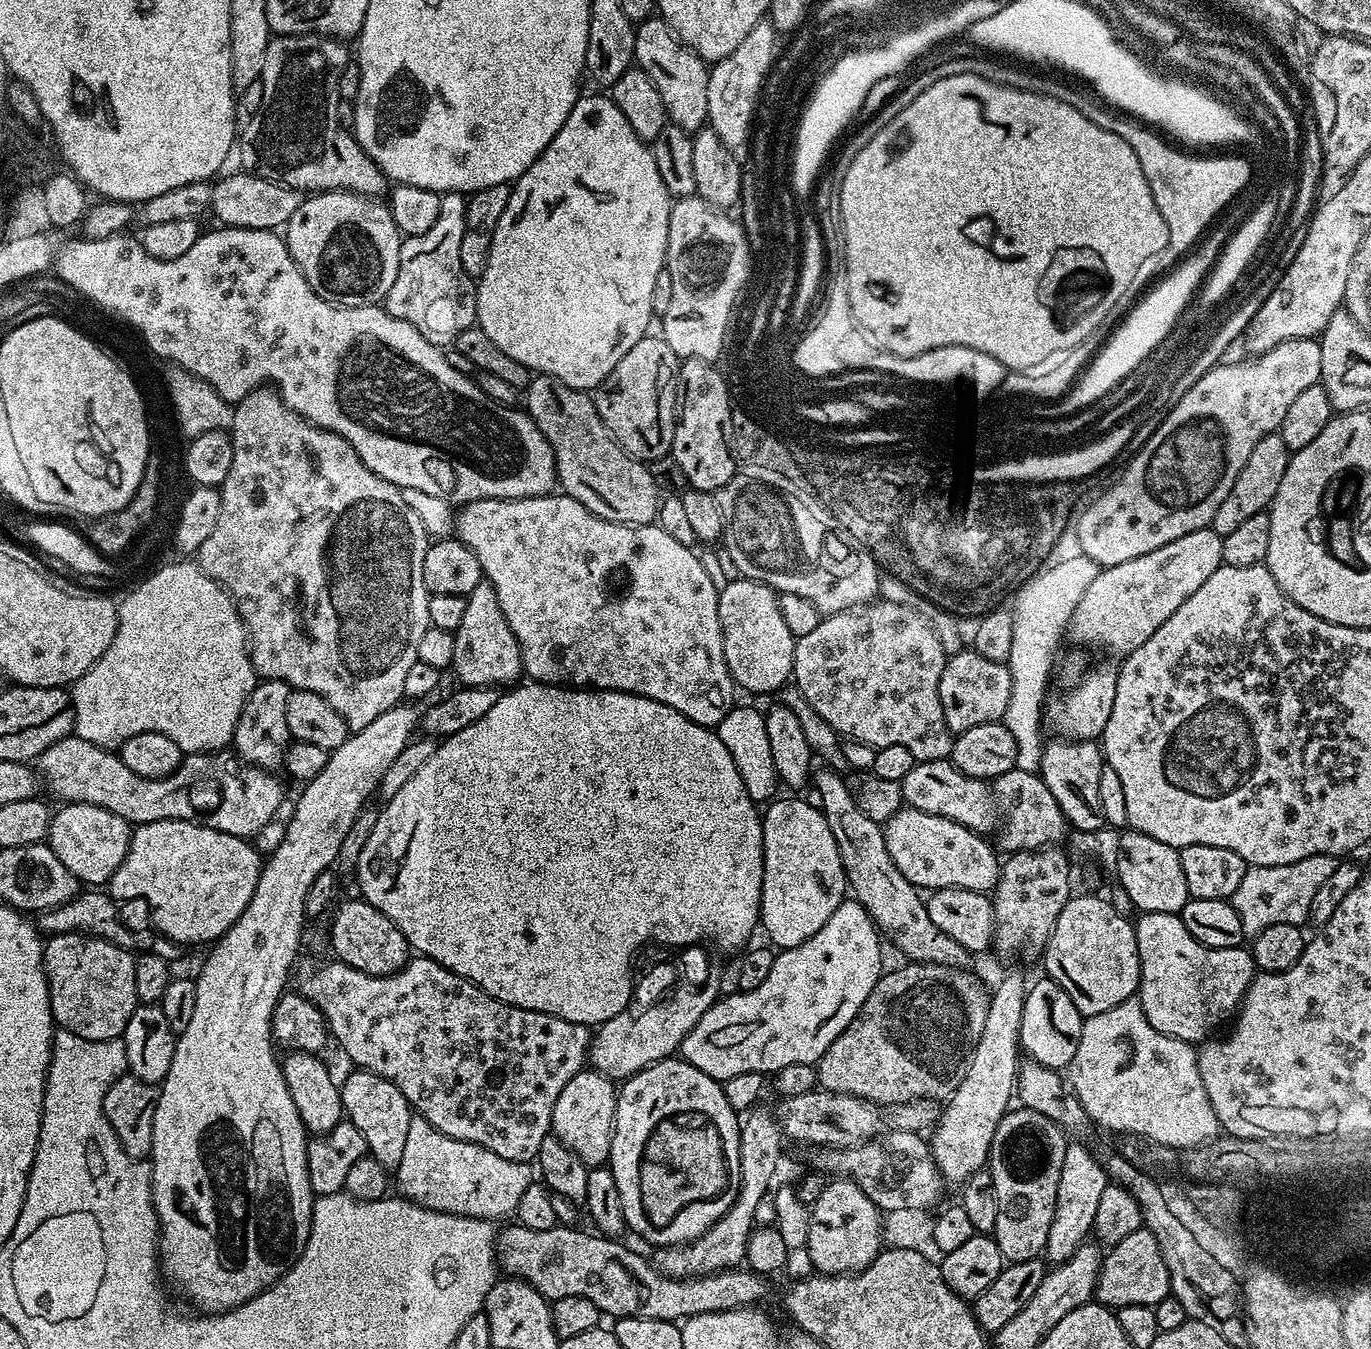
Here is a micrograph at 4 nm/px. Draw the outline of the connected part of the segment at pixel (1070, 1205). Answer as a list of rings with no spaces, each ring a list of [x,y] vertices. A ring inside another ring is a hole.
[[[1069,1143],[1066,1158],[1062,1158],[1062,1174],[1058,1174],[1058,1198],[1054,1206],[1054,1222],[1050,1222],[1050,1234],[1046,1238],[1042,1256],[1049,1265],[1066,1262],[1089,1239],[1094,1226],[1094,1213],[1098,1210],[1098,1198],[1109,1183],[1108,1174],[1096,1161],[1095,1155],[1080,1144]]]

